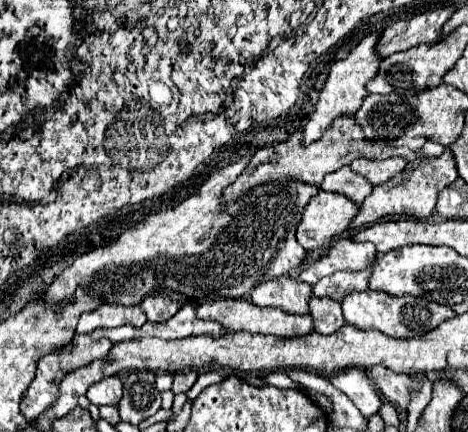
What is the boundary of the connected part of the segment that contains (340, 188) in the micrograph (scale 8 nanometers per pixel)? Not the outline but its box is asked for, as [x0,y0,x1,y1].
[320,165,372,205]

